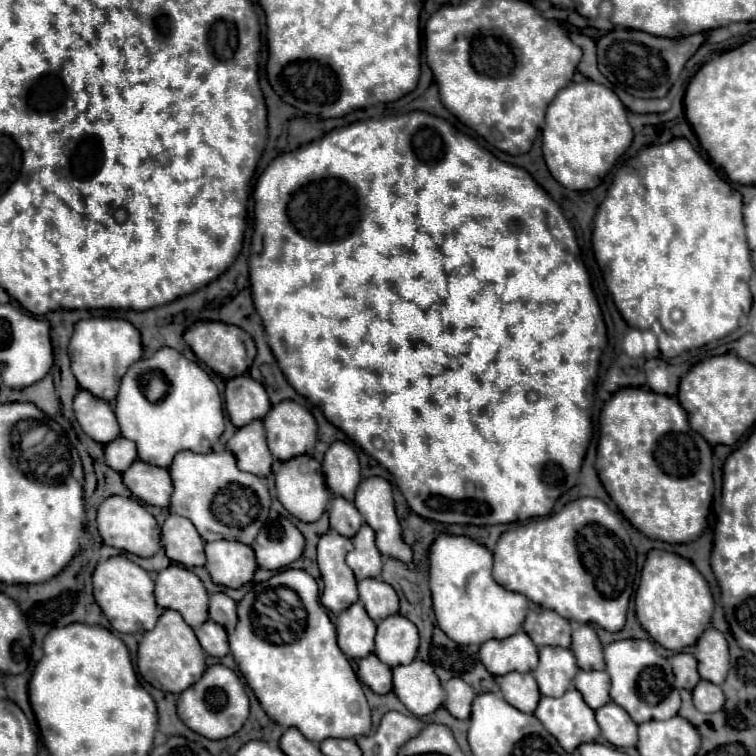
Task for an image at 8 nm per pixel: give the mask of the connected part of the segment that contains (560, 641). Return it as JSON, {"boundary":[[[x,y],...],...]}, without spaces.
{"boundary":[[[532,605],[532,609],[528,609],[524,631],[538,647],[542,645],[570,647],[570,633],[572,633],[570,623],[564,617],[556,615],[554,611],[540,609],[538,605]]]}

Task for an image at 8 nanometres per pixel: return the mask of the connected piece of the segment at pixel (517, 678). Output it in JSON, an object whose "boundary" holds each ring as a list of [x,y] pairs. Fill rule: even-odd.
{"boundary":[[[508,673],[498,677],[500,693],[506,697],[510,705],[516,709],[522,709],[522,713],[534,713],[538,701],[540,701],[540,691],[534,681],[532,673]]]}

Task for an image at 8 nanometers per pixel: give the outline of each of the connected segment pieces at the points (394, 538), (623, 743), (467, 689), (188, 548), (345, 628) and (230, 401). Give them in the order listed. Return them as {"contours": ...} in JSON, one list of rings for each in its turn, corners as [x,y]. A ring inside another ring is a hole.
{"contours":[[[[382,477],[364,479],[362,485],[358,485],[354,505],[362,513],[364,521],[374,529],[380,553],[410,561],[412,553],[400,535],[400,523],[394,511],[390,483]]],[[[606,703],[602,709],[596,709],[596,721],[602,729],[602,737],[614,747],[632,747],[638,741],[638,725],[630,715],[616,703]]],[[[452,677],[446,685],[446,701],[444,701],[444,707],[456,717],[456,719],[462,719],[466,721],[470,717],[470,711],[472,711],[472,701],[476,697],[474,689],[464,683],[460,677]]],[[[170,515],[160,527],[160,535],[162,547],[172,561],[182,563],[186,567],[202,567],[206,563],[204,541],[186,517]]],[[[356,601],[350,609],[344,609],[336,621],[338,645],[344,655],[352,659],[362,659],[374,651],[376,625],[370,621],[364,605]]],[[[250,375],[228,379],[224,395],[226,395],[226,411],[236,427],[248,425],[254,419],[262,419],[270,409],[266,389]]]]}

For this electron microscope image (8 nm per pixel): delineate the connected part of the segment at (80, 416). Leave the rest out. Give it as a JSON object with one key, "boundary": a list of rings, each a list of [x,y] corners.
{"boundary":[[[80,389],[74,397],[74,413],[82,431],[96,443],[110,443],[120,435],[114,411],[108,401],[94,397],[90,391]]]}

